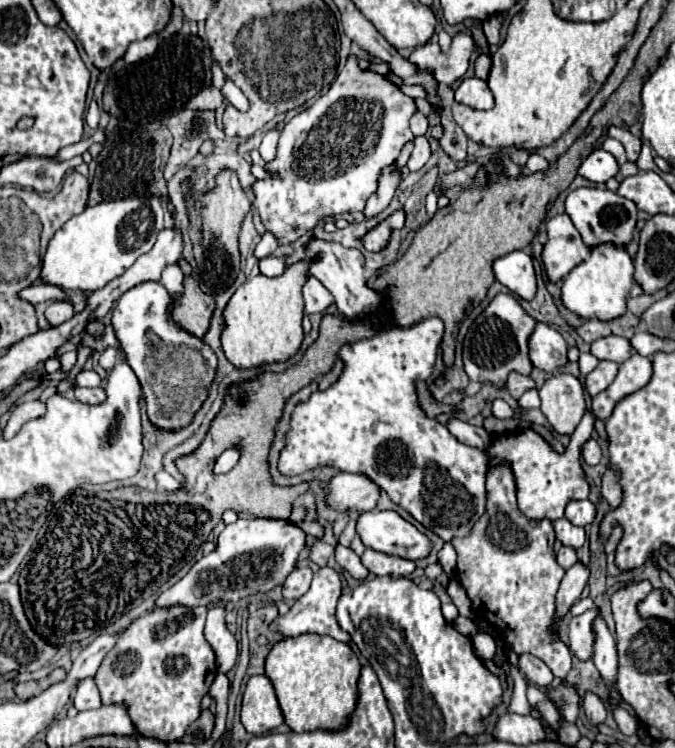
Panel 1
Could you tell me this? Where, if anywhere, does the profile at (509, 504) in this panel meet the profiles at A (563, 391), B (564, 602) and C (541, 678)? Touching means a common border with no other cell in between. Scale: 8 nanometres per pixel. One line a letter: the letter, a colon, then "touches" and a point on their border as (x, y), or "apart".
A: apart
B: touches (555, 603)
C: touches (539, 659)

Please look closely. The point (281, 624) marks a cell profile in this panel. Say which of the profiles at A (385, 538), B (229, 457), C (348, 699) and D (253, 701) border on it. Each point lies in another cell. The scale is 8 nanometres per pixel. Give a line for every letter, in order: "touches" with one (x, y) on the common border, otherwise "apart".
A: apart
B: apart
C: touches (317, 633)
D: apart

